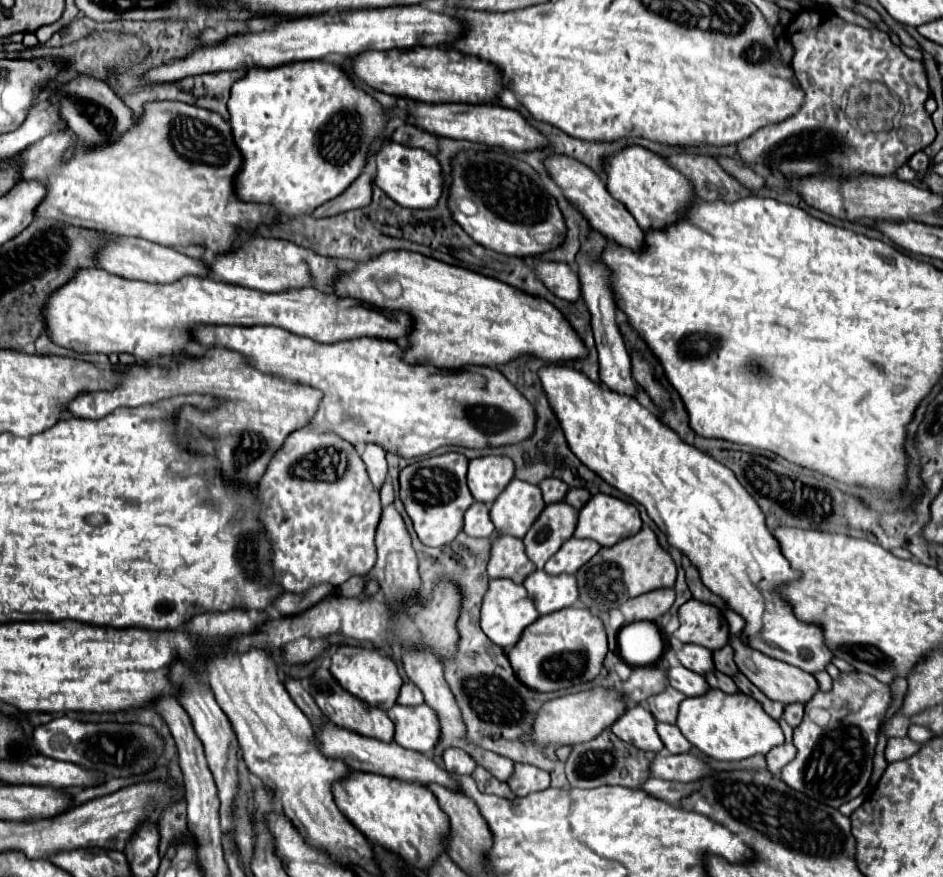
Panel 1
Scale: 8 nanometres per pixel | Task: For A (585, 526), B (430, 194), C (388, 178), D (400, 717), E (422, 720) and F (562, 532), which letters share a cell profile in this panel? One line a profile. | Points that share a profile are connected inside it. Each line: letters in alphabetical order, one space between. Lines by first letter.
A
B C
D E
F

